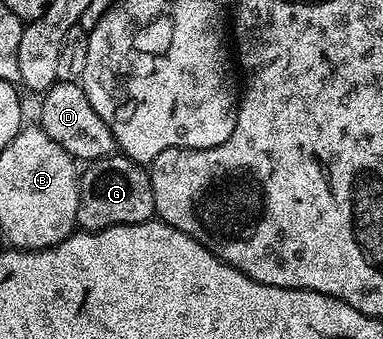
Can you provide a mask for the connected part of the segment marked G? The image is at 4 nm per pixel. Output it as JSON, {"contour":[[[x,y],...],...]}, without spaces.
{"contour":[[[123,153],[93,159],[80,177],[77,224],[85,231],[101,231],[127,223],[146,223],[156,215],[151,174]]]}

